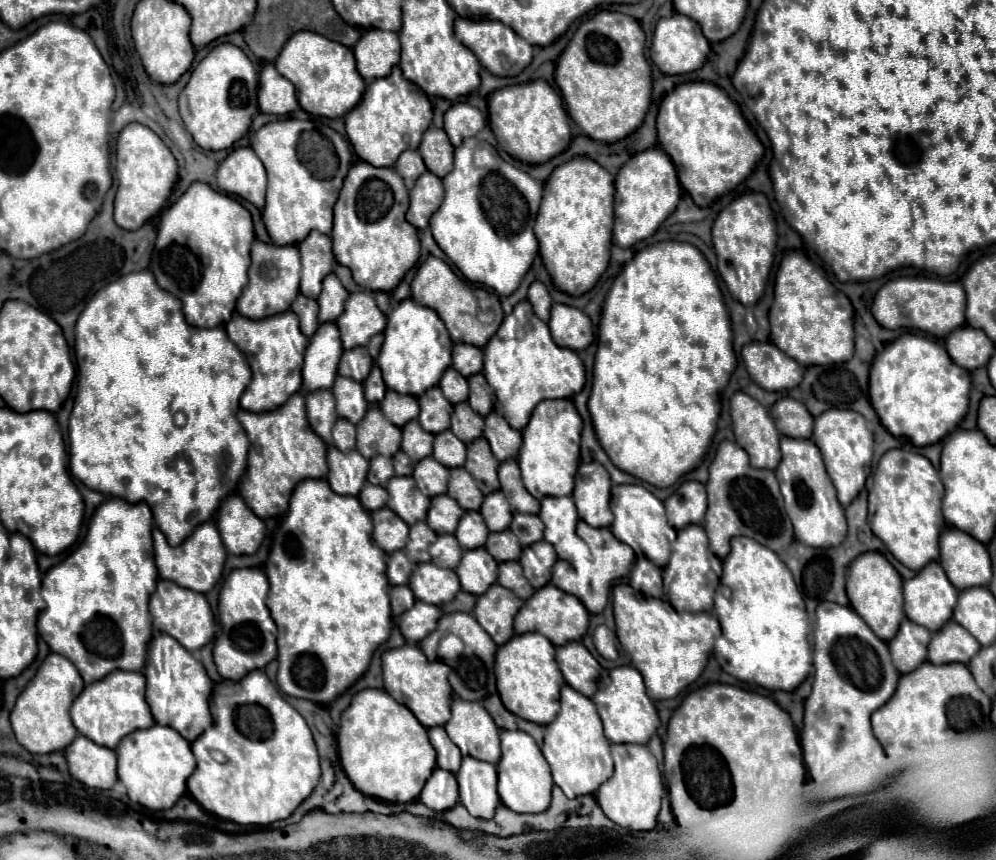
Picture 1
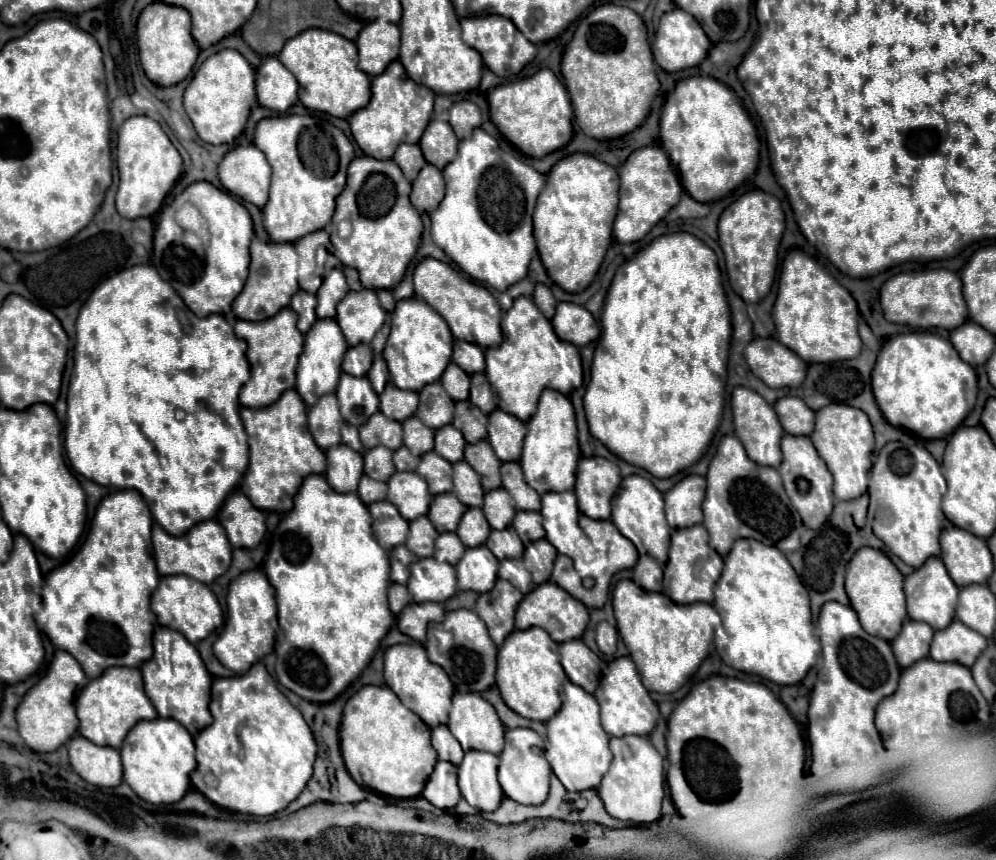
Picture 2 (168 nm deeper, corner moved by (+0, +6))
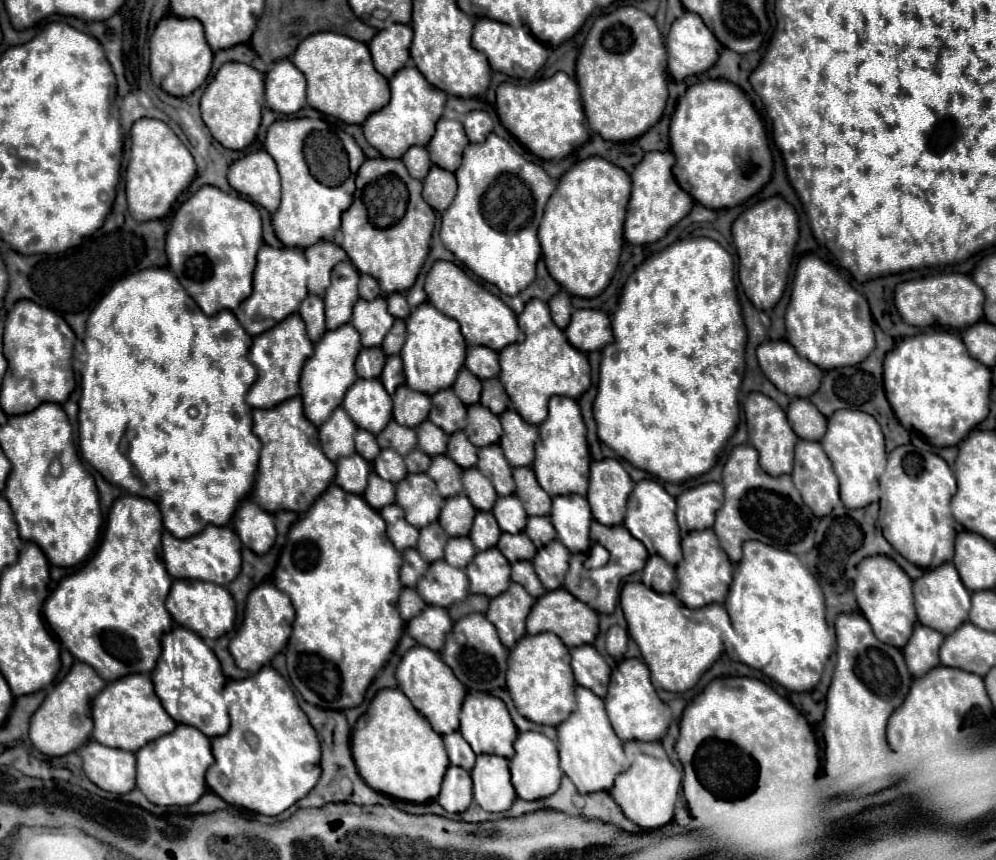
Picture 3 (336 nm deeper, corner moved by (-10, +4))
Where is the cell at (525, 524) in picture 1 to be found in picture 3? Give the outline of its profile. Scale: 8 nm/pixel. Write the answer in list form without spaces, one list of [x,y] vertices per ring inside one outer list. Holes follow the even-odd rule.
[[[543,516],[543,518],[529,518],[525,532],[527,532],[527,536],[533,540],[533,544],[537,548],[545,546],[551,540],[555,540],[555,528],[551,526],[551,520],[547,516]]]

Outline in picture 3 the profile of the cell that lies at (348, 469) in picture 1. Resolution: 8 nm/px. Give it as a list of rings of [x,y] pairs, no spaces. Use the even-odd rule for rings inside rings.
[[[351,454],[347,458],[337,460],[337,478],[335,482],[353,494],[363,494],[367,488],[367,478],[369,478],[371,466],[361,454]]]

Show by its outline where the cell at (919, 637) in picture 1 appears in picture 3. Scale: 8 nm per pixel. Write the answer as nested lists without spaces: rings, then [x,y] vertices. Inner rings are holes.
[[[923,624],[915,626],[913,636],[903,648],[907,668],[915,678],[939,666],[939,646],[943,644],[943,638],[945,638],[943,634],[939,634],[937,630],[929,626],[923,626]]]

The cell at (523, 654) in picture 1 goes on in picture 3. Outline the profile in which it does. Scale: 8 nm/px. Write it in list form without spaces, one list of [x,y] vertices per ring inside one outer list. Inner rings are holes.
[[[551,632],[543,634],[525,634],[515,648],[509,652],[509,668],[506,671],[506,689],[519,710],[527,720],[557,726],[559,722],[567,720],[569,714],[575,710],[575,678],[569,664],[569,650],[567,646]]]

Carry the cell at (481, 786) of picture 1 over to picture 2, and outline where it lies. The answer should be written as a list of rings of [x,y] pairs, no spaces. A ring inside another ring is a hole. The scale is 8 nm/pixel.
[[[467,752],[459,766],[463,798],[481,812],[493,812],[505,798],[497,782],[499,758],[491,752]]]

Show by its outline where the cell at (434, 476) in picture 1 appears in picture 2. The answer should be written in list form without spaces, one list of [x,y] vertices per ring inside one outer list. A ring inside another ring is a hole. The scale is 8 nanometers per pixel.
[[[427,452],[421,456],[417,474],[425,478],[429,484],[431,494],[441,494],[441,492],[451,492],[453,490],[453,478],[451,478],[451,464],[437,456],[435,452]]]

